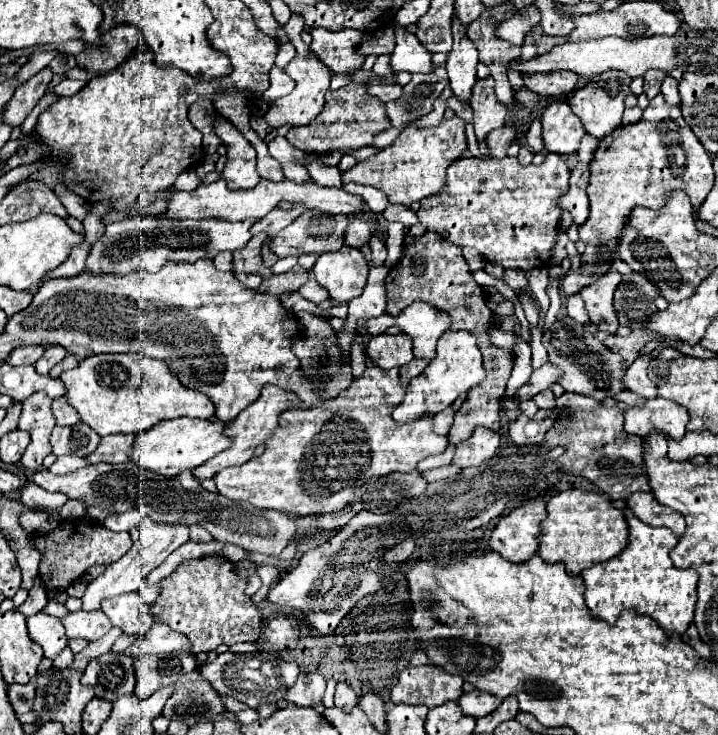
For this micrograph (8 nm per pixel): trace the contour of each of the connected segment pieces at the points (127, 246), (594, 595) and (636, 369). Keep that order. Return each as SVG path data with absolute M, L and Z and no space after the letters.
M127 217L117 223L107 225L107 233L93 245L85 269L93 273L119 273L125 275L129 271L137 269L147 269L147 271L157 271L167 259L183 259L183 261L197 261L197 259L213 259L219 251L239 251L247 247L251 239L251 227L255 219L249 221L227 221L227 219L201 219L201 221L173 221L171 229L167 233L161 233L161 223L155 223L153 217Z
M623 507L623 513L629 525L629 543L617 557L581 571L585 581L585 603L595 617L609 625L615 625L623 611L633 609L639 615L653 617L667 633L681 635L693 621L699 575L695 569L673 567L669 553L679 543L673 531L645 525L629 507Z
M639 355L637 361L627 369L623 383L629 391L639 393L639 395L649 397L649 399L655 399L657 397L657 385L651 383L649 377L647 377L647 365L649 363L651 363L649 355Z

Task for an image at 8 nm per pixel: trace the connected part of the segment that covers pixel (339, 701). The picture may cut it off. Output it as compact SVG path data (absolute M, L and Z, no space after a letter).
M337 683L337 691L335 691L335 705L343 711L349 711L357 705L359 697L355 695L355 691L347 685L347 683Z

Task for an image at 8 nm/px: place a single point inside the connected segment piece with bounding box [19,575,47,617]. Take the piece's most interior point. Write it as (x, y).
(37, 598)

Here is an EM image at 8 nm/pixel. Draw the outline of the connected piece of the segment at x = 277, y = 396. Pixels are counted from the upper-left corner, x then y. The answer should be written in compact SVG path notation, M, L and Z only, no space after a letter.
M265 385L263 391L261 391L261 397L259 397L253 405L249 405L233 423L225 425L225 433L227 433L229 437L233 437L233 445L231 445L229 449L221 451L219 455L215 455L213 459L209 459L209 463L203 463L201 467L197 467L197 469L193 471L193 475L201 481L201 479L207 479L207 477L213 477L215 473L219 473L219 471L225 469L225 467L241 465L241 463L249 461L249 459L253 457L255 447L267 443L267 439L273 437L273 431L277 429L277 423L279 423L279 415L281 415L287 407L293 407L293 405L299 405L299 403L287 399L285 391L281 391L279 387L269 387L269 385Z

